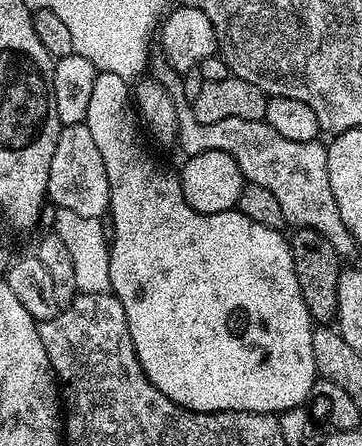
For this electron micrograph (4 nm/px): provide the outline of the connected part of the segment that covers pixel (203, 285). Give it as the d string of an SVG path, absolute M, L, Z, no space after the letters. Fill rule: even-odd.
M102 71L95 77L95 86L91 92L91 102L87 108L84 124L91 131L96 148L102 153L103 163L107 169L110 182L110 203L108 214L113 215L111 223L111 242L109 260L111 261L111 291L117 296L126 313L126 323L130 327L131 341L135 345L135 353L141 362L141 368L156 386L158 391L180 407L188 411L264 411L280 413L292 407L302 406L308 400L315 380L318 378L315 357L311 349L311 337L315 326L307 313L307 305L301 296L299 281L295 277L293 252L289 249L286 236L281 231L267 229L267 225L259 225L251 221L251 217L234 209L208 215L199 213L187 205L181 192L181 181L176 174L168 175L165 171L149 165L149 155L141 151L137 136L133 135L133 119L135 120L135 104L131 94L130 80L119 77L115 73Z

